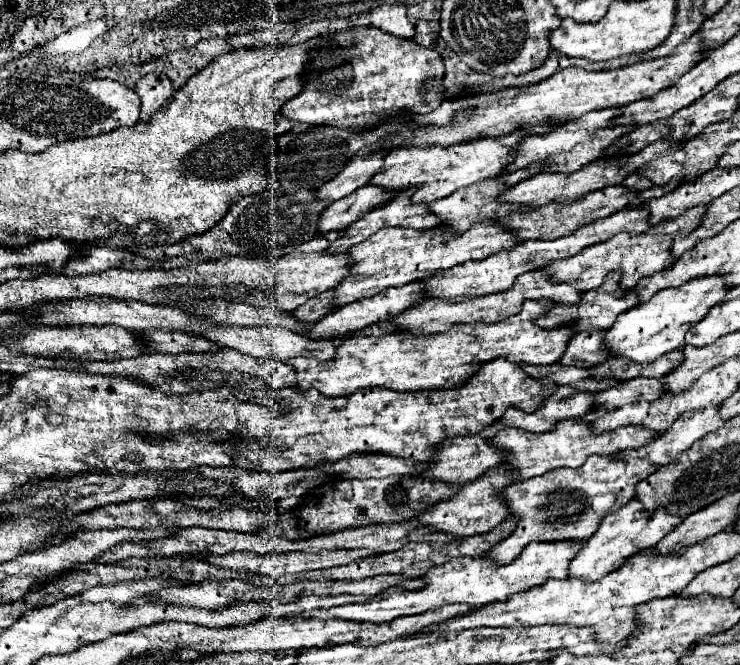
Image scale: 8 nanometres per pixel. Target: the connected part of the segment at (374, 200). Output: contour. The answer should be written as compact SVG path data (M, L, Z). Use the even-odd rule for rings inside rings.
M370 184L358 188L356 192L332 202L322 214L318 222L318 234L326 234L332 230L344 230L352 220L358 220L364 212L370 212L372 208L378 208L380 204L386 204L392 200L396 192L384 192L384 188L370 188Z

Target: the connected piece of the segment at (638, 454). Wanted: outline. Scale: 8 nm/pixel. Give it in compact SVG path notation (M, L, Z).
M708 406L690 414L684 414L678 418L660 438L652 440L650 444L636 448L636 450L626 450L616 456L620 456L624 462L636 460L636 458L650 458L652 464L664 466L676 460L682 452L686 452L696 440L706 436L708 432L714 432L724 426L722 416L718 414L720 406Z

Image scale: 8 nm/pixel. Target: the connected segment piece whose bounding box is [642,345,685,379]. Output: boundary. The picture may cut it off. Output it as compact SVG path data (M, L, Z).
M682 345L674 349L672 352L668 352L655 361L648 363L642 371L642 376L659 379L673 371L684 359L682 352L684 346L685 345Z

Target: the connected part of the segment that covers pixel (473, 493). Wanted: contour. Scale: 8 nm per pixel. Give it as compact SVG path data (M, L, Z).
M500 464L496 468L490 468L490 472L486 472L478 480L468 482L466 486L460 488L460 492L454 498L436 504L428 512L420 514L416 520L420 520L422 524L430 528L436 528L440 532L448 532L454 536L474 536L474 534L490 532L492 528L496 528L496 524L500 524L502 520L510 516L508 506L504 504L504 498L500 496L500 492L504 492L504 488L514 482L516 480L508 480L508 468L502 468Z

